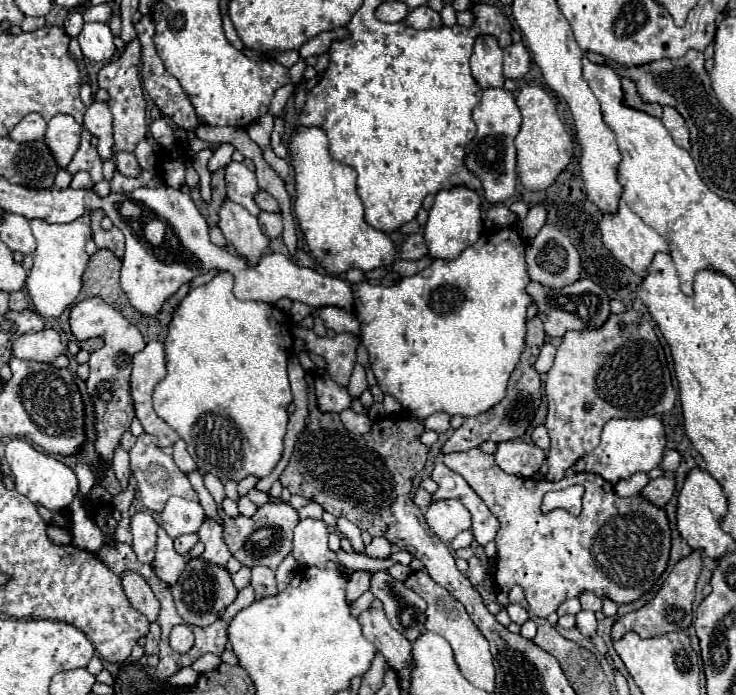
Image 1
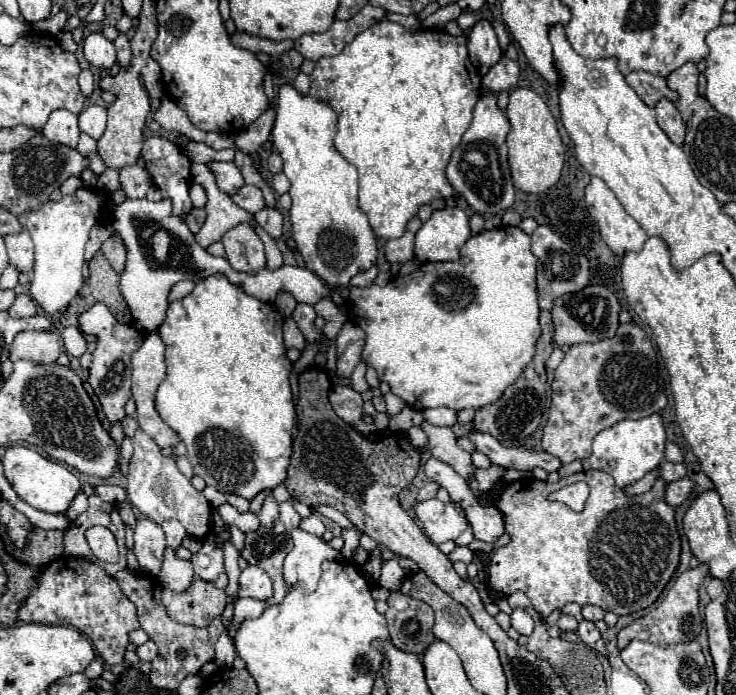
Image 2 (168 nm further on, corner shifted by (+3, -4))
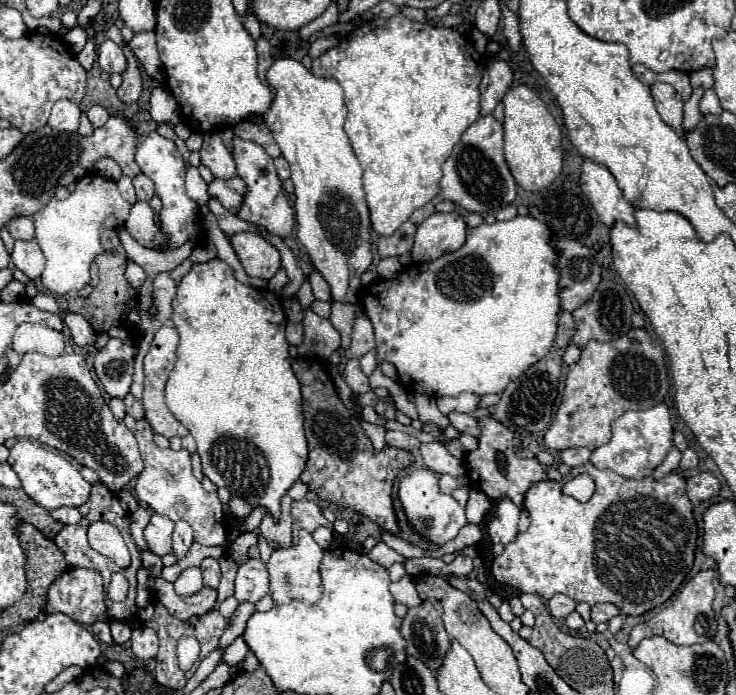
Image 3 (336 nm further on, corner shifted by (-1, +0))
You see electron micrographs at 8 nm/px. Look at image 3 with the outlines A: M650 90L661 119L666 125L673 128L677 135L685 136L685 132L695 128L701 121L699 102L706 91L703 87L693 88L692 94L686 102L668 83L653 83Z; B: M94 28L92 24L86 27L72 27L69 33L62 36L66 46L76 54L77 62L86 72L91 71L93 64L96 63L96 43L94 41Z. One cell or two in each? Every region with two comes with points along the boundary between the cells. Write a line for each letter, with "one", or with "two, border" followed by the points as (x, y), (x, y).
A: two, border (684, 102), (682, 124), (686, 131)
B: two, border (85, 27), (87, 33), (86, 42), (75, 53)

